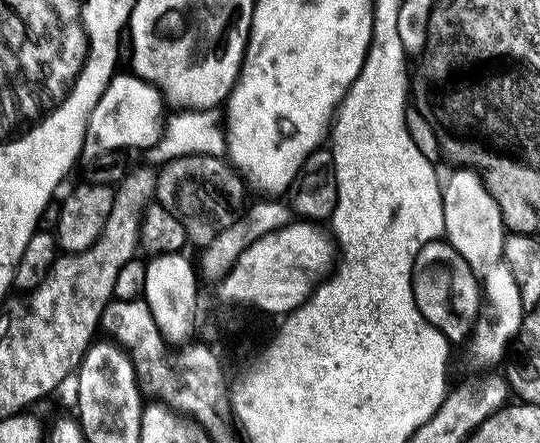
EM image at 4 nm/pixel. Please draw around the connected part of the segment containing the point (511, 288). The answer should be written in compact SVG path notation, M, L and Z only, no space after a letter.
M458 167L453 174L446 177L443 186L442 210L445 216L444 235L450 244L467 260L472 273L479 281L482 291L482 304L479 315L475 322L474 331L467 342L469 346L469 360L479 366L491 366L497 363L503 356L506 348L510 347L511 341L518 335L523 323L524 309L521 304L521 292L509 269L508 261L505 260L504 240L507 229L501 210L489 190L485 188L480 176L470 167Z

